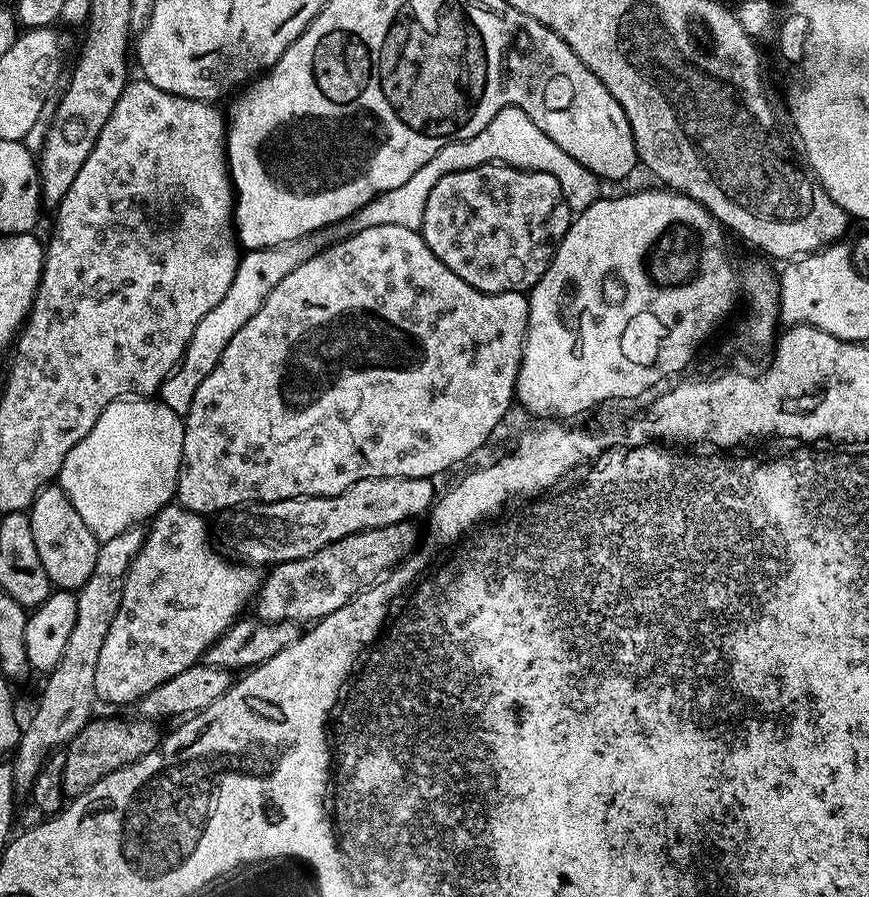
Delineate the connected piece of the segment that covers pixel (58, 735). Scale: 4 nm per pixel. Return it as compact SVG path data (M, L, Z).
M132 527L116 538L100 544L98 558L94 562L94 570L90 578L79 589L76 601L78 602L78 618L74 622L74 631L70 634L70 642L66 642L66 650L58 662L58 666L47 673L44 689L40 692L40 705L32 716L32 721L23 725L20 733L20 742L14 749L11 757L12 786L17 797L27 797L32 791L34 782L42 770L48 757L53 752L63 749L81 730L93 719L92 707L98 704L94 690L94 674L98 670L98 654L102 654L102 642L106 642L106 634L110 630L110 622L114 622L114 614L118 614L118 606L122 602L122 586L128 567L144 540L144 532L139 527Z

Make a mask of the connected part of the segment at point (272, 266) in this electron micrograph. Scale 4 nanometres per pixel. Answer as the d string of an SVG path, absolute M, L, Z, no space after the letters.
M511 106L498 110L498 114L494 114L494 118L490 118L487 126L478 130L474 138L455 140L442 146L442 150L438 150L438 154L434 154L434 158L430 158L430 162L426 162L426 166L416 171L406 183L394 190L378 194L354 215L331 225L330 231L321 230L297 240L287 240L284 244L271 244L268 248L256 246L253 247L253 252L245 251L240 257L240 264L236 268L230 290L226 290L222 302L218 302L218 306L214 306L214 310L210 310L210 314L206 314L206 318L198 322L198 330L194 330L188 349L184 351L183 360L180 361L176 371L160 383L158 400L170 410L174 410L177 415L187 416L190 402L194 402L194 390L198 390L198 386L206 382L206 374L214 370L218 358L222 358L222 350L230 346L230 338L234 338L234 334L238 334L238 330L242 330L242 326L246 326L246 322L250 322L250 318L254 318L254 314L262 310L262 302L266 302L270 290L274 290L274 286L278 286L278 282L282 282L286 274L298 270L298 266L302 266L302 262L306 262L311 256L320 255L333 243L334 237L353 236L362 230L370 230L370 226L406 226L417 230L423 229L424 211L430 192L434 190L434 186L438 186L440 179L451 172L470 170L483 164L509 164L512 168L526 172L554 174L554 178L558 178L558 186L562 186L566 202L574 210L588 208L602 196L600 177L586 170L586 166L582 166L574 158L570 158L570 154L566 154L562 146L555 144L533 122L530 114L526 114L521 108Z

